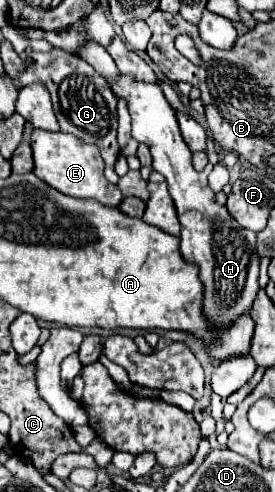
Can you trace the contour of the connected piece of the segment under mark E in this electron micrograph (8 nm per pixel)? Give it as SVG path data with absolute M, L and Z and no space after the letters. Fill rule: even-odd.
M33 130L31 136L33 156L35 156L35 176L39 176L45 184L53 186L61 194L73 198L93 198L105 206L119 206L123 194L117 186L109 184L103 176L103 158L97 146L89 146L85 142L77 142L75 136L65 132L45 132Z

